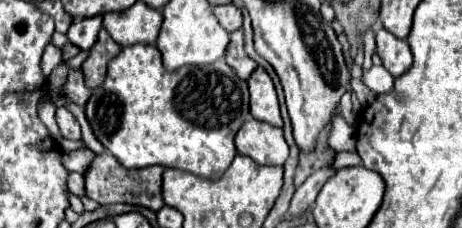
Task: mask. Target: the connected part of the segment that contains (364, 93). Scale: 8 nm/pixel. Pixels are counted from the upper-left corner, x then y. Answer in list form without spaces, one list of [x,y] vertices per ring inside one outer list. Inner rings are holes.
[[[353,63],[351,66],[351,88],[356,94],[358,100],[363,106],[372,104],[376,100],[376,94],[374,94],[368,87],[362,83],[362,68]]]

